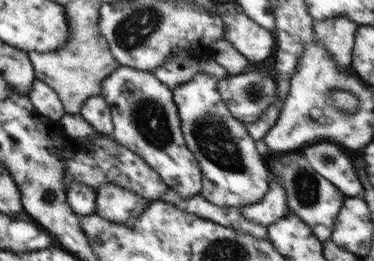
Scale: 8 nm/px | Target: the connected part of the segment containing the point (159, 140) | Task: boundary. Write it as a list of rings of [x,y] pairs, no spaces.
[[[122,63],[103,80],[101,97],[105,97],[115,115],[111,137],[138,153],[151,167],[158,171],[166,184],[189,200],[202,192],[203,175],[194,153],[187,147],[182,134],[177,102],[174,92],[161,83],[151,71],[127,67]]]

